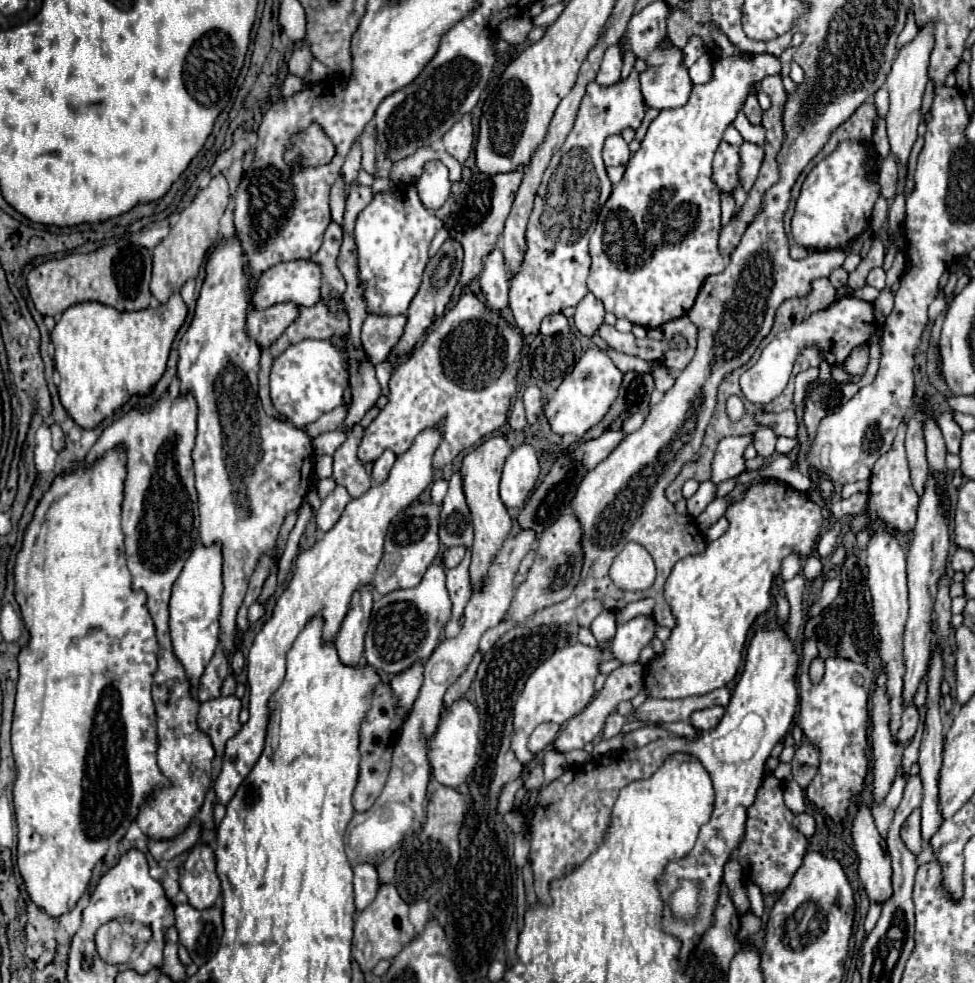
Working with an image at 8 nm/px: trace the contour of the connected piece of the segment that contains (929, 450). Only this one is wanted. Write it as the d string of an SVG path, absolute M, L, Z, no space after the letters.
M930 419L924 425L924 441L926 441L926 455L928 455L928 465L932 471L946 471L944 457L946 457L946 447L942 433L936 425L934 419Z

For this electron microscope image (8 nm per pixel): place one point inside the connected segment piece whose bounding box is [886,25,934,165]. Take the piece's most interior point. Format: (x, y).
(906, 83)

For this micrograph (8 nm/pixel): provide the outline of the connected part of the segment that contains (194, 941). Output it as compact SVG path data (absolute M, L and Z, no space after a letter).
M190 903L176 905L176 929L180 943L188 949L196 965L204 965L218 951L222 927L222 907L212 905L208 909L194 909Z

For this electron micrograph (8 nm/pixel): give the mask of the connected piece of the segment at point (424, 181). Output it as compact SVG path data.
M428 161L420 179L416 181L418 197L428 209L438 209L450 195L450 181L448 181L448 167L442 161Z

